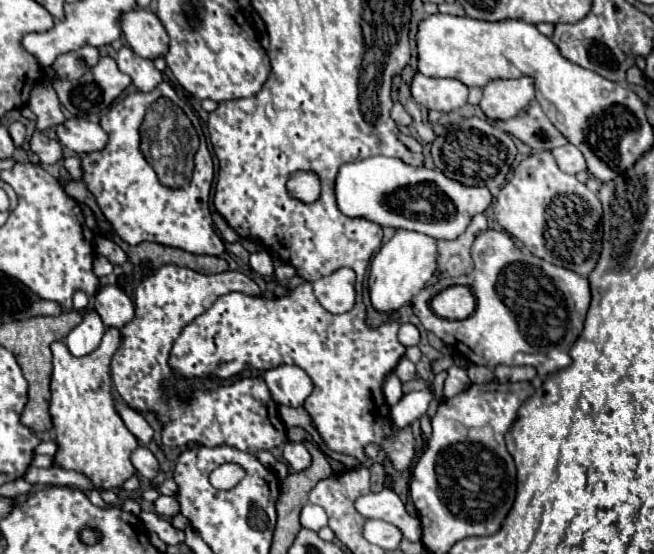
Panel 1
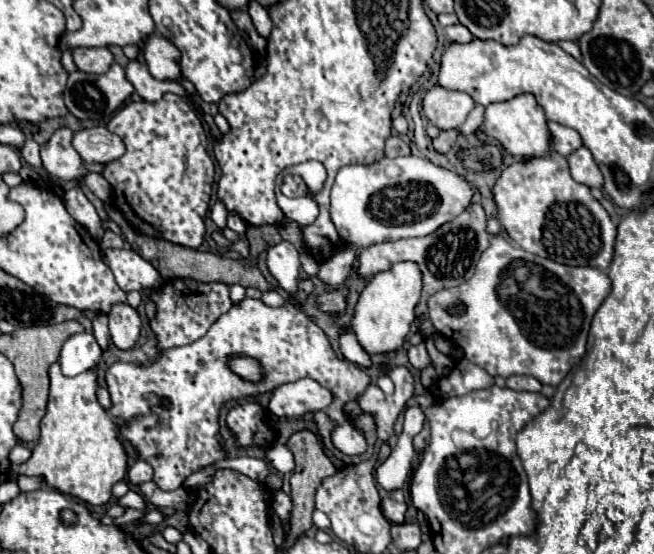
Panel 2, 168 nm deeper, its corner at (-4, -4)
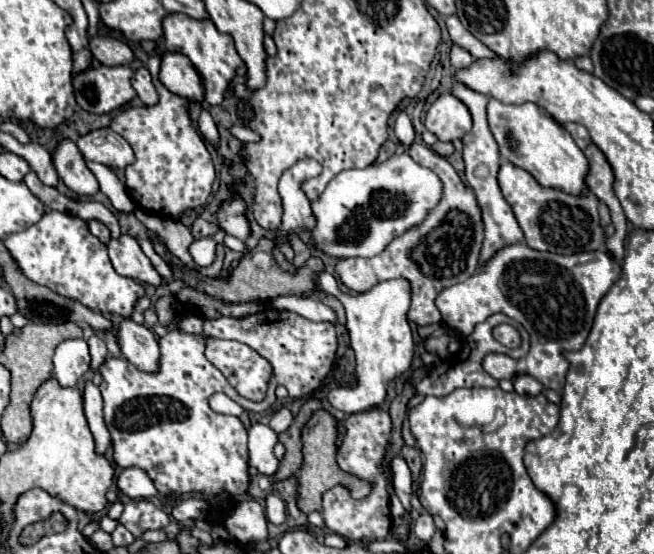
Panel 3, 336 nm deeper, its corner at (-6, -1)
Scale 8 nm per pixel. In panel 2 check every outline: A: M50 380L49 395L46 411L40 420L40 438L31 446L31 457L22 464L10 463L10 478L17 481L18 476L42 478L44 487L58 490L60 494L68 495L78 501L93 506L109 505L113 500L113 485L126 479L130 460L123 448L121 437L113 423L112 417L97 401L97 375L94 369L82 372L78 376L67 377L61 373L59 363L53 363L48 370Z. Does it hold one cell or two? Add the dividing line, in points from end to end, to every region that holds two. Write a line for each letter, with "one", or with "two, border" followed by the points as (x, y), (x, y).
A: one

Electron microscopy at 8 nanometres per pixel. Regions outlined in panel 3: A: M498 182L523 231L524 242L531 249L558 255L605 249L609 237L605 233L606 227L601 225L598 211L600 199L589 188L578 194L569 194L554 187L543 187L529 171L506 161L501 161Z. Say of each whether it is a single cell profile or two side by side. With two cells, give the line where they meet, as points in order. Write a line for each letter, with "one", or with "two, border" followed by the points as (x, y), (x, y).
A: one

